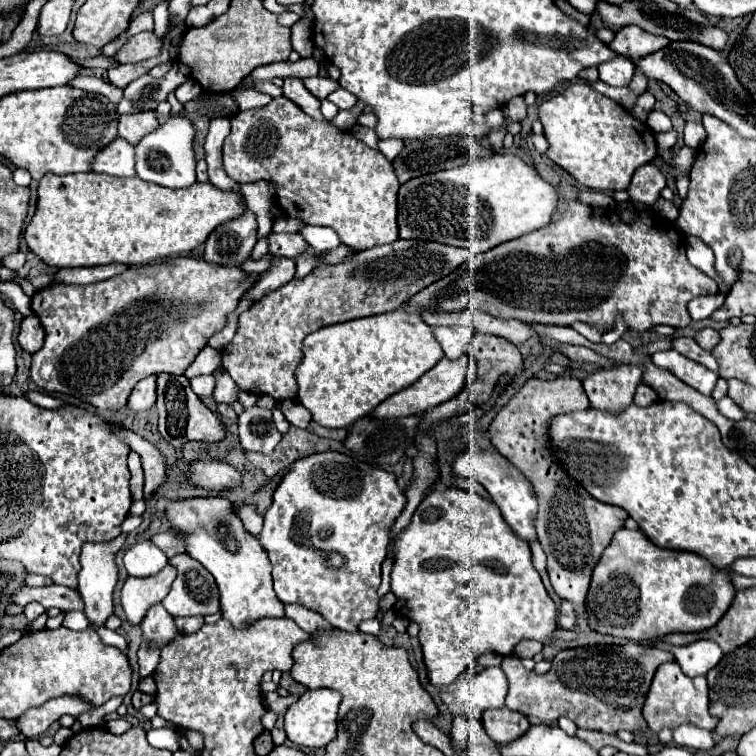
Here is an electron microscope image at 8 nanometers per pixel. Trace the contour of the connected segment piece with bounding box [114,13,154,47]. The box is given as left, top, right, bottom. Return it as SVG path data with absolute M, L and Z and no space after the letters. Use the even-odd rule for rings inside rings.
M142 13L142 15L138 15L132 23L130 23L130 27L124 31L124 33L120 33L120 37L116 37L114 41L116 41L116 45L118 47L124 47L124 43L132 37L132 35L136 35L136 33L140 33L140 31L148 31L148 29L152 29L152 13Z

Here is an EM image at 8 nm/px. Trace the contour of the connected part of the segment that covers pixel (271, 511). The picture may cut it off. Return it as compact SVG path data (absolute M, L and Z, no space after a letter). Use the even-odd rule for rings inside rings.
M316 453L298 459L282 475L272 505L264 513L260 543L266 549L274 571L274 591L288 605L302 605L318 611L328 623L342 631L356 631L358 623L378 615L376 595L380 587L380 567L388 555L390 531L406 505L406 495L396 483L396 475L376 469L364 461L342 453Z

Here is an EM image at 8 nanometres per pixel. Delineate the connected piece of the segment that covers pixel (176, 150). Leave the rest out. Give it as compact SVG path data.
M170 115L164 123L160 123L148 137L142 137L134 147L136 151L136 175L144 181L182 189L190 187L196 181L196 159L194 159L194 123L184 115Z

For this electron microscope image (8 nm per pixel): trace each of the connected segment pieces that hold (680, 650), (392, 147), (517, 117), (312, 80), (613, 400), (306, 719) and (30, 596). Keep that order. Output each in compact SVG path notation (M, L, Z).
M710 639L694 641L694 643L686 645L686 647L670 647L670 645L660 645L660 647L674 653L676 663L684 669L684 673L688 677L706 675L722 659L720 645L716 641L710 641Z
M384 139L384 141L378 143L378 149L388 157L388 161L392 161L400 153L402 141L400 139Z
M522 96L515 97L513 100L515 100L517 108L504 108L504 115L510 121L519 122L527 115L527 105Z
M310 77L304 79L303 83L308 91L310 91L310 93L314 93L318 99L328 97L332 91L336 91L339 87L338 81L329 77Z
M618 365L588 373L588 377L582 383L594 409L620 413L624 407L632 403L634 391L640 385L640 377L642 377L640 367Z
M308 689L304 695L292 703L284 715L286 737L300 747L326 747L336 737L336 713L338 713L340 693L334 689Z
M50 585L50 587L24 587L14 595L14 603L24 607L30 601L42 603L46 609L58 607L60 611L84 611L84 601L76 589Z

